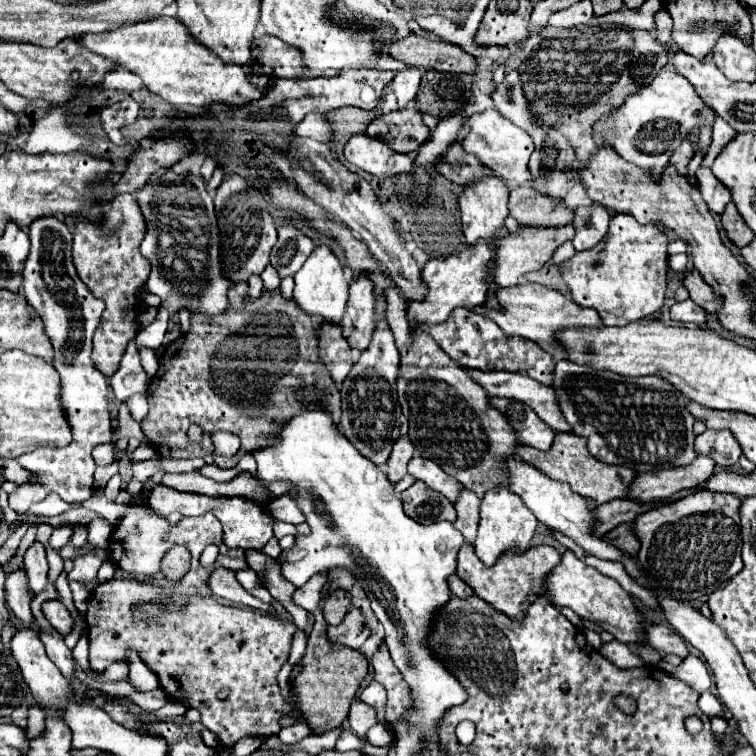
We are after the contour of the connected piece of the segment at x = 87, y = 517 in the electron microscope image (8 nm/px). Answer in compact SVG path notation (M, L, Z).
M73 507L54 517L28 516L23 520L23 522L27 522L29 525L48 523L56 528L67 522L72 525L81 524L85 526L92 520L100 517L101 516L94 511L84 510L83 507Z

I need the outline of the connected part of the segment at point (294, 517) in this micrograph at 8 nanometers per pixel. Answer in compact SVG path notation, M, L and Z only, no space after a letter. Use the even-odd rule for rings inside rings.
M283 495L276 498L269 504L269 511L276 520L280 520L293 525L306 522L302 511L297 507L294 500Z

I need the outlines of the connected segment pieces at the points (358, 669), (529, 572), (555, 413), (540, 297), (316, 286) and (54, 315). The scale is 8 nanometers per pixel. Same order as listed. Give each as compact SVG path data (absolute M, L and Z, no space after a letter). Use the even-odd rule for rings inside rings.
M326 571L316 573L314 577L310 577L310 581L304 587L298 587L292 597L294 603L298 603L306 611L314 613L314 617L316 617L314 633L308 637L306 655L292 669L292 675L294 675L294 697L292 699L298 707L304 707L306 699L310 701L310 713L304 711L304 719L316 733L332 731L342 725L342 721L348 717L348 709L350 709L350 703L352 703L356 691L368 673L368 659L362 655L362 651L350 649L346 645L330 643L326 637L328 623L324 621L324 613L320 607L320 591L322 591L324 583L328 581L326 575L328 575Z
M464 545L458 553L458 571L456 573L464 583L468 583L474 589L474 593L480 599L490 603L496 611L506 613L516 621L522 621L530 603L534 603L540 595L548 597L546 587L544 587L546 575L550 573L550 569L554 569L554 565L558 565L560 559L562 557L554 547L540 545L540 547L528 549L524 555L506 553L504 557L500 557L500 561L494 567L484 567L482 561L478 561L478 557L476 557L474 547Z
M468 369L470 377L486 389L490 397L510 397L516 401L526 403L536 411L536 415L548 423L554 431L570 433L570 423L562 417L562 411L558 409L558 397L554 389L530 379L522 373L510 373L510 371L478 371Z
M522 283L522 285L498 289L496 297L498 297L498 309L484 307L484 303L482 303L480 307L472 307L472 311L492 319L508 337L518 335L522 339L534 341L540 349L550 353L554 361L560 361L566 357L566 353L562 353L564 349L554 341L554 333L558 333L560 329L566 329L566 327L600 327L602 325L602 321L594 309L580 307L572 299L566 299L562 293L548 289L540 283Z
M320 245L312 251L312 255L304 263L304 267L294 275L294 281L296 281L294 301L306 315L320 317L318 323L332 323L332 325L342 323L342 317L346 311L346 301L348 301L348 281L344 279L340 261L326 245Z
M44 217L38 219L30 225L30 241L32 249L24 267L24 297L28 305L32 305L44 321L46 337L50 337L50 343L54 347L54 359L50 361L54 369L60 375L60 397L62 397L62 411L66 413L66 419L70 421L72 429L72 443L64 448L44 448L39 451L39 447L18 459L18 463L32 475L28 483L22 485L18 491L14 491L8 496L8 504L11 509L16 509L18 513L24 513L29 509L29 505L42 501L50 493L58 493L62 501L66 503L82 503L92 497L92 483L94 483L94 459L92 459L92 449L100 443L110 443L112 441L112 423L110 423L110 407L108 407L108 385L106 377L92 365L90 353L92 353L92 335L98 327L100 315L104 311L104 305L100 299L96 299L86 285L80 281L76 275L74 263L72 263L72 233L68 225L56 217Z

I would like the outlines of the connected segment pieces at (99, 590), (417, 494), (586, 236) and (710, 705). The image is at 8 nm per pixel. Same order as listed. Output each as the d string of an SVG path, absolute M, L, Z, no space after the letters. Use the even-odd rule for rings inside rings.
M106 581L100 583L88 599L88 643L90 643L90 665L92 669L104 671L112 661L126 661L126 649L136 649L140 659L146 667L154 669L160 679L160 687L164 693L174 701L186 701L190 707L200 711L200 721L208 727L226 747L234 747L234 743L242 737L272 737L278 735L282 725L280 719L284 715L300 719L298 707L290 705L286 699L280 697L280 687L276 683L276 675L286 663L290 655L292 637L296 633L296 625L278 621L278 617L254 613L252 609L238 609L238 607L224 607L216 603L214 597L190 597L184 605L184 611L170 611L162 609L154 617L134 617L134 605L140 603L170 603L168 599L172 593L166 595L156 587L140 585L136 581ZM222 687L230 689L230 697L220 701L216 695Z
M416 481L410 489L402 493L402 503L404 503L404 513L422 525L434 523L438 519L450 523L456 521L454 505L440 493L426 487L422 481Z
M594 203L590 207L578 207L574 211L572 224L576 229L576 235L572 239L576 251L586 251L598 245L607 233L610 215L608 211Z
M705 692L700 696L698 706L709 717L714 717L723 711L723 705L718 698L709 692Z

